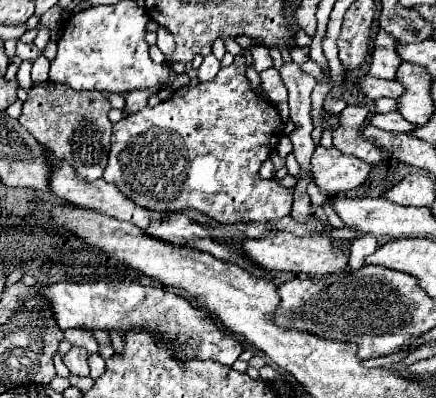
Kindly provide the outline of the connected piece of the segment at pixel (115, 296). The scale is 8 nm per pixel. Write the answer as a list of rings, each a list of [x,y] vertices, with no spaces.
[[[135,281],[51,283],[45,287],[41,285],[37,289],[37,295],[47,299],[47,303],[53,307],[53,317],[57,319],[57,325],[61,329],[65,327],[85,327],[89,331],[115,329],[123,335],[129,327],[149,327],[159,335],[167,335],[171,347],[183,353],[183,357],[215,359],[223,365],[233,365],[237,357],[243,353],[243,343],[233,339],[235,335],[229,335],[223,329],[219,329],[217,323],[205,311],[193,307],[187,299],[159,287],[145,287]]]

